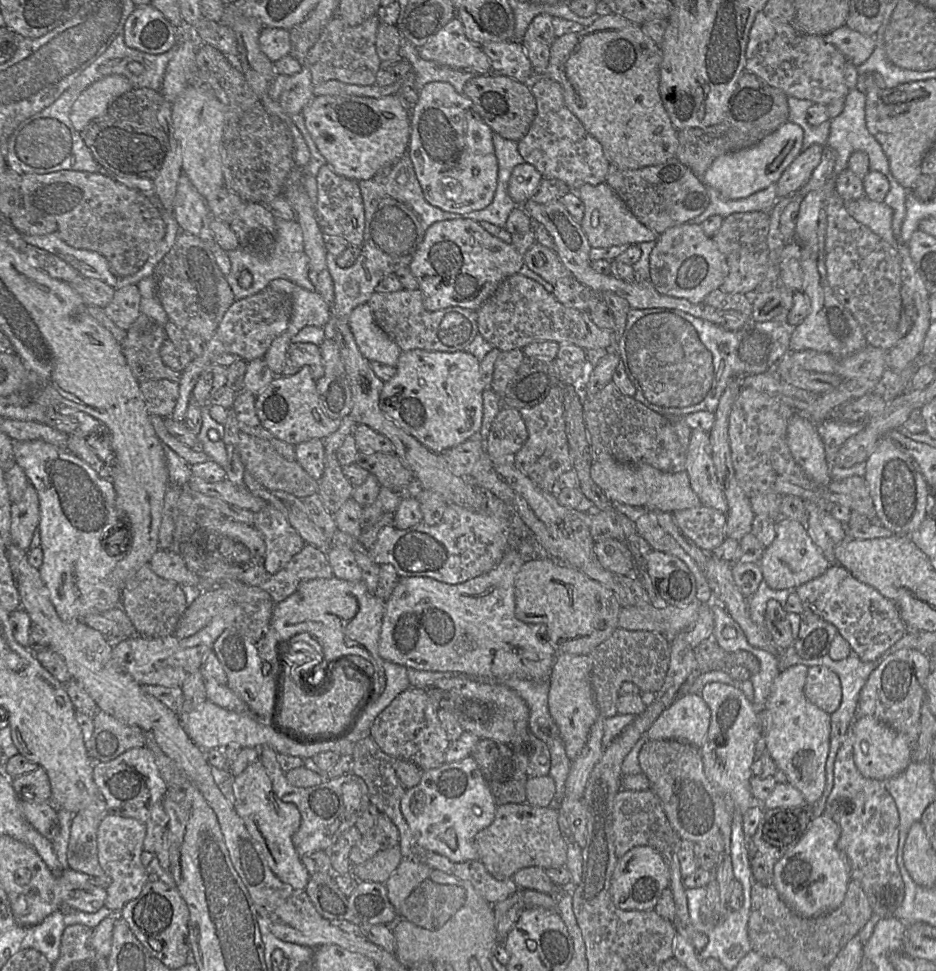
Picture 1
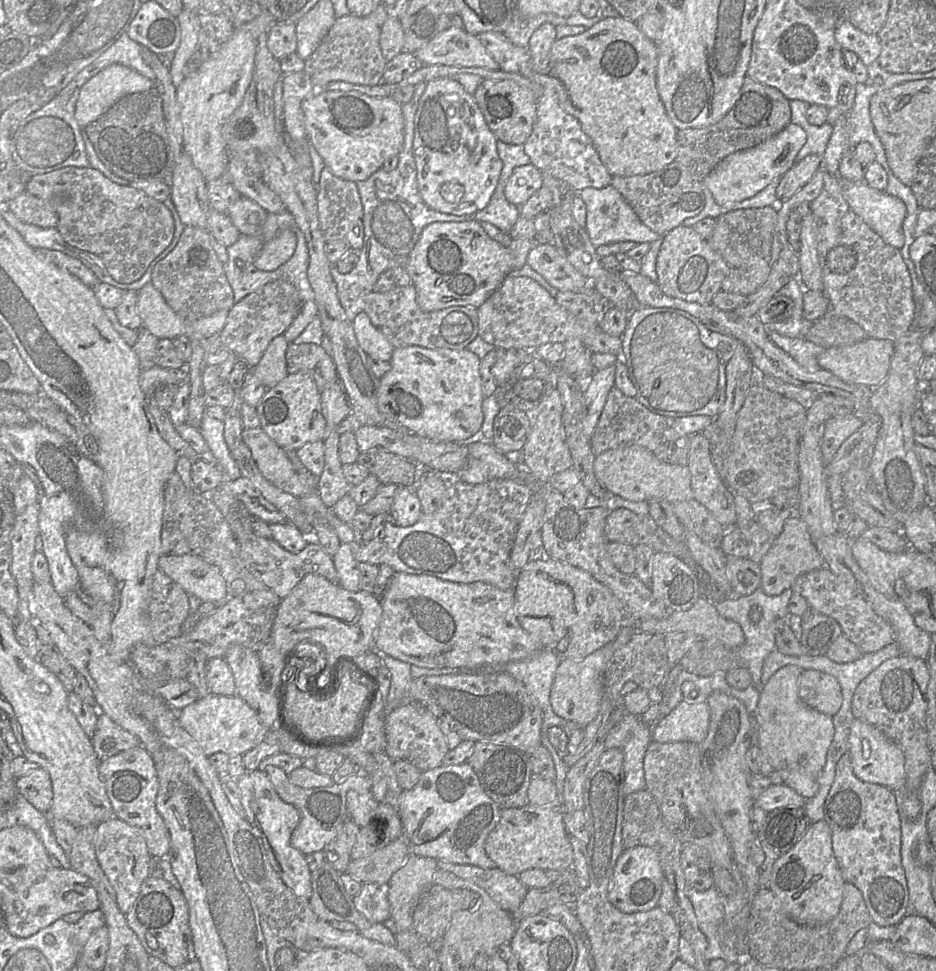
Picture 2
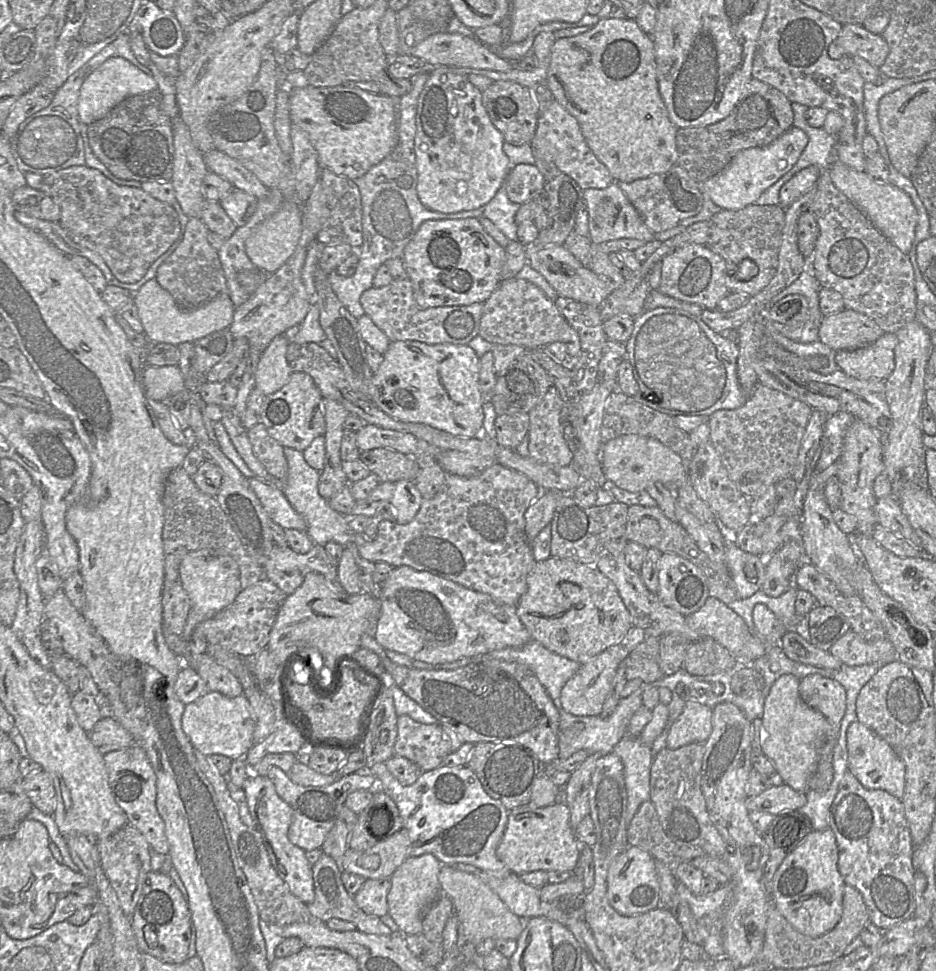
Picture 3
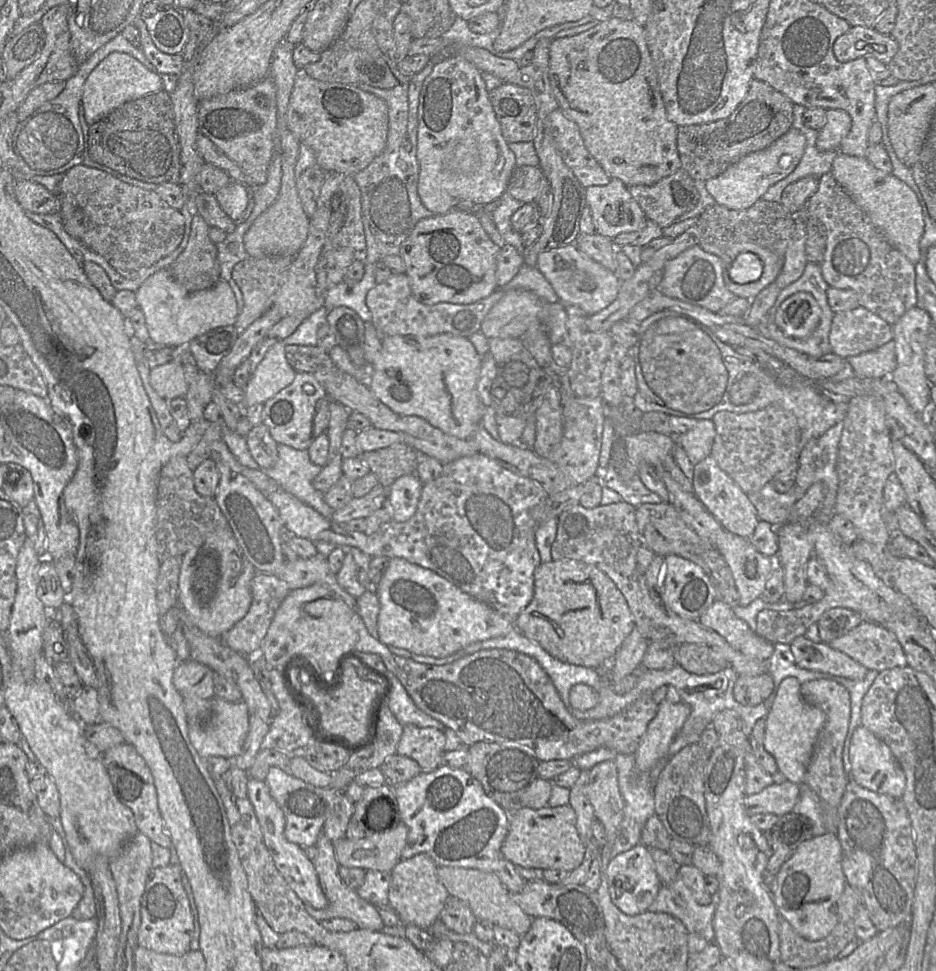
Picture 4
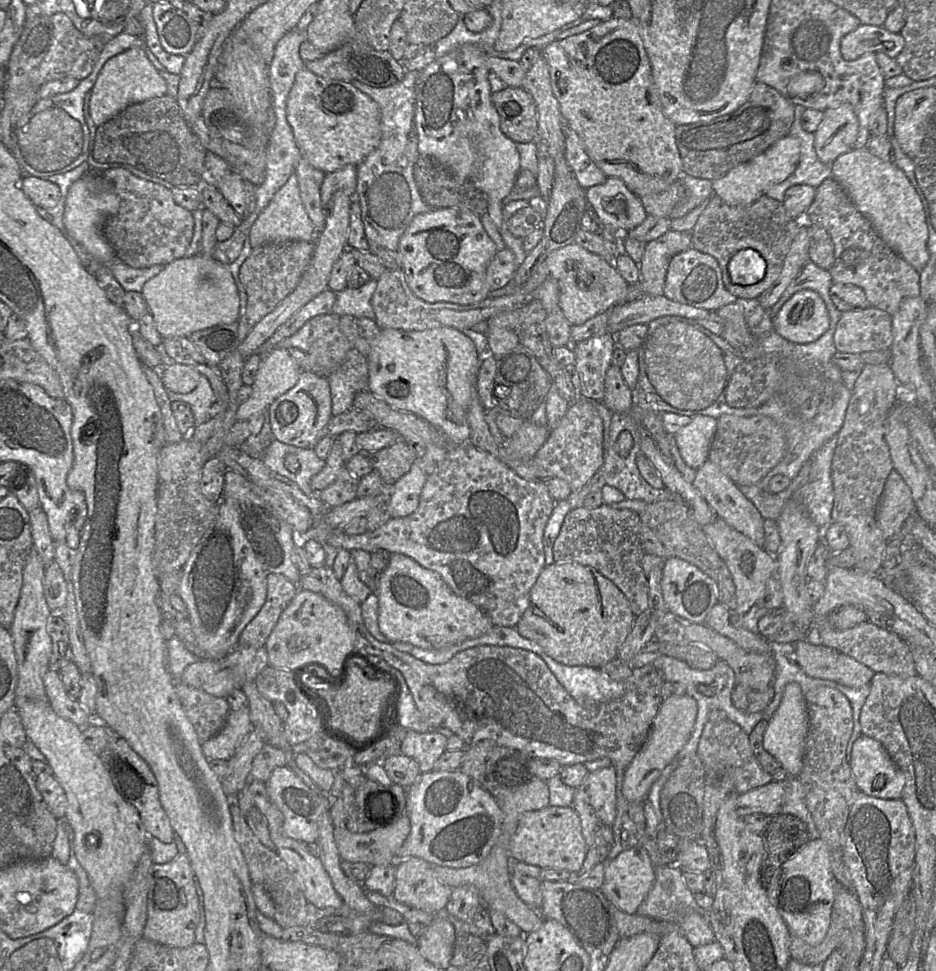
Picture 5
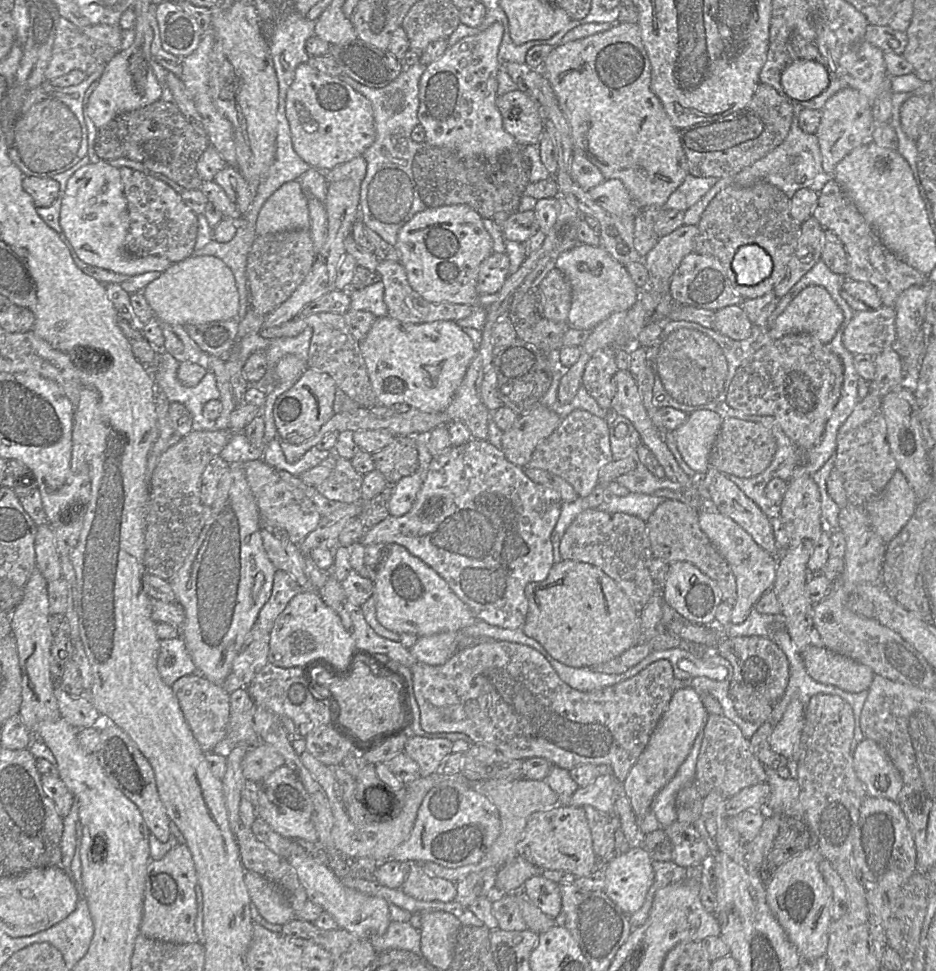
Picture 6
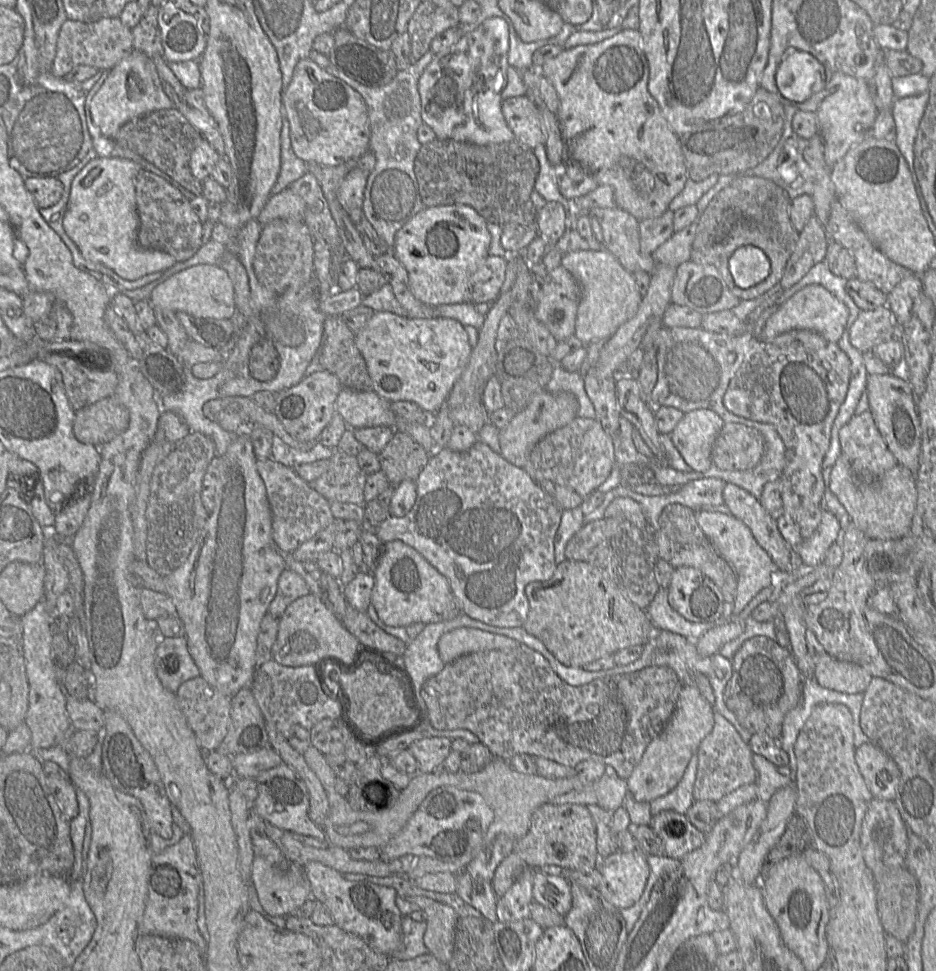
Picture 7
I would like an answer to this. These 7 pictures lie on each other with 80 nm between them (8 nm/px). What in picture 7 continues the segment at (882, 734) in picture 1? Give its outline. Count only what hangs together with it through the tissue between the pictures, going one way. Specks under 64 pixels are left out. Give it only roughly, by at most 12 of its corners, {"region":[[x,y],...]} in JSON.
{"region":[[870,741],[855,761],[873,797],[895,799],[900,770]]}

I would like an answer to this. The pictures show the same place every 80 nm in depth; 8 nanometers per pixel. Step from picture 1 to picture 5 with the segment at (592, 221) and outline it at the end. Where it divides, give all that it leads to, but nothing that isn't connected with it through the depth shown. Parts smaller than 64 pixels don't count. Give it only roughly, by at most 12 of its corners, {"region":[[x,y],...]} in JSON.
{"region":[[619,178],[586,189],[600,226],[626,234],[646,218]]}

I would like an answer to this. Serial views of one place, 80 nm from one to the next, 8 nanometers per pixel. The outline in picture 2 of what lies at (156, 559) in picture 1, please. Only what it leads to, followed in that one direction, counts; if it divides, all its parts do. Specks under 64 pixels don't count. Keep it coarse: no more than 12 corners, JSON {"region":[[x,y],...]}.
{"region":[[162,554],[158,570],[202,602],[229,598],[219,567],[197,554]]}

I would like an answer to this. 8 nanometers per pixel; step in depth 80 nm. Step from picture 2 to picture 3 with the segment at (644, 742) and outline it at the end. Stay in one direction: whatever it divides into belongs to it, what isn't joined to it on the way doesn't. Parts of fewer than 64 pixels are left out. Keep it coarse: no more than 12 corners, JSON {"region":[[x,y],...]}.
{"region":[[626,734],[613,748],[624,765],[626,825],[650,799],[653,752]]}

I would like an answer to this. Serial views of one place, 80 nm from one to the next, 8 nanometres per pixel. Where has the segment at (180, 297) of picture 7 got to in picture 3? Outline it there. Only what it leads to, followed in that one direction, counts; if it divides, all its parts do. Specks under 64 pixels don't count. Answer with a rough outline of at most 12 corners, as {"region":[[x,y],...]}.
{"region":[[155,278],[134,294],[151,344],[194,343],[229,328],[228,293],[184,309]]}

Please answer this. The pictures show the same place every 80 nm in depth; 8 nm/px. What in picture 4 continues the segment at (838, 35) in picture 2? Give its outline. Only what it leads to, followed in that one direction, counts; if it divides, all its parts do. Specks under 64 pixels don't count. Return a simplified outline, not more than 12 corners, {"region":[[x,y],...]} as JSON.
{"region":[[851,26],[835,40],[844,63],[860,50],[888,65],[898,47],[890,34]]}

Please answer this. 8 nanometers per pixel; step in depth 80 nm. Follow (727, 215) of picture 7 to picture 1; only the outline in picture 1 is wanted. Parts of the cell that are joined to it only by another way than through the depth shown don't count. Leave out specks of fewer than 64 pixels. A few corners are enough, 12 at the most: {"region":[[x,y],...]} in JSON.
{"region":[[767,211],[735,212],[712,237],[729,266],[722,291],[769,277]]}

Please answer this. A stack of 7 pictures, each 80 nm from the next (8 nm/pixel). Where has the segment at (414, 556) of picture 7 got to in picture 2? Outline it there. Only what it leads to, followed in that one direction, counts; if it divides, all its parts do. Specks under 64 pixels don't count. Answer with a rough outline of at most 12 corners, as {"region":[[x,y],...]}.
{"region":[[395,572],[374,649],[500,669],[542,647],[515,590]]}

